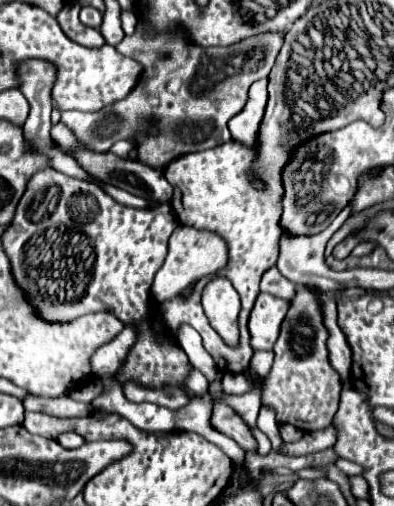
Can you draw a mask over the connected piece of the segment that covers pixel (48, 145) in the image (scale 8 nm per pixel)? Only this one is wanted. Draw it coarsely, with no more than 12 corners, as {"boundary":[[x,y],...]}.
{"boundary":[[22,63],[20,91],[30,101],[24,139],[70,177],[92,177],[50,139],[50,89],[56,69]]}

